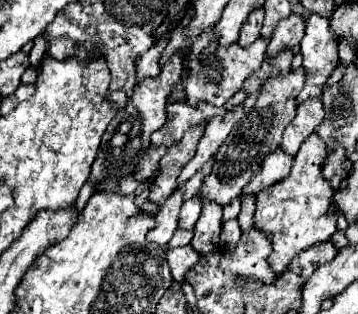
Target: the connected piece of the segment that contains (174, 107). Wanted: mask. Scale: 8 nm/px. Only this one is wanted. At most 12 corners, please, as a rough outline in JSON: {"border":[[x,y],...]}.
{"border":[[199,102],[167,104],[167,122],[151,134],[151,146],[177,146],[225,108]]}

